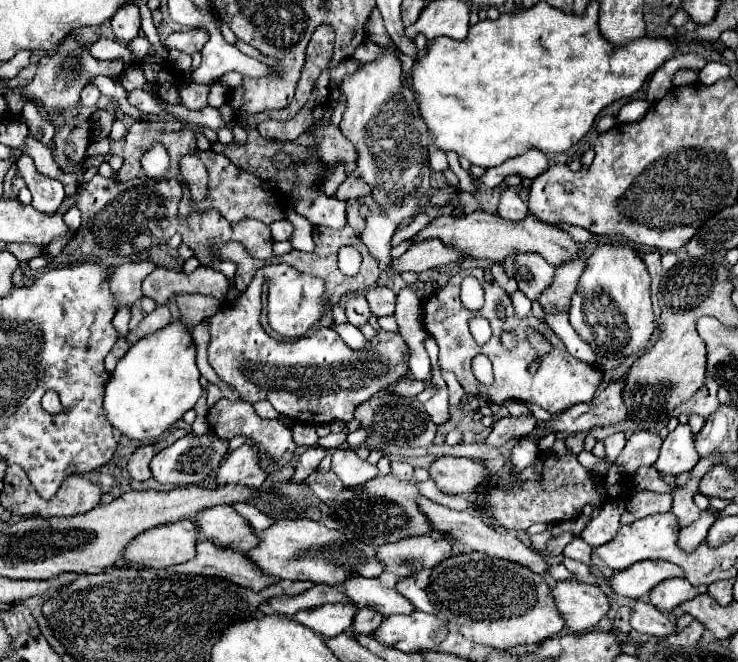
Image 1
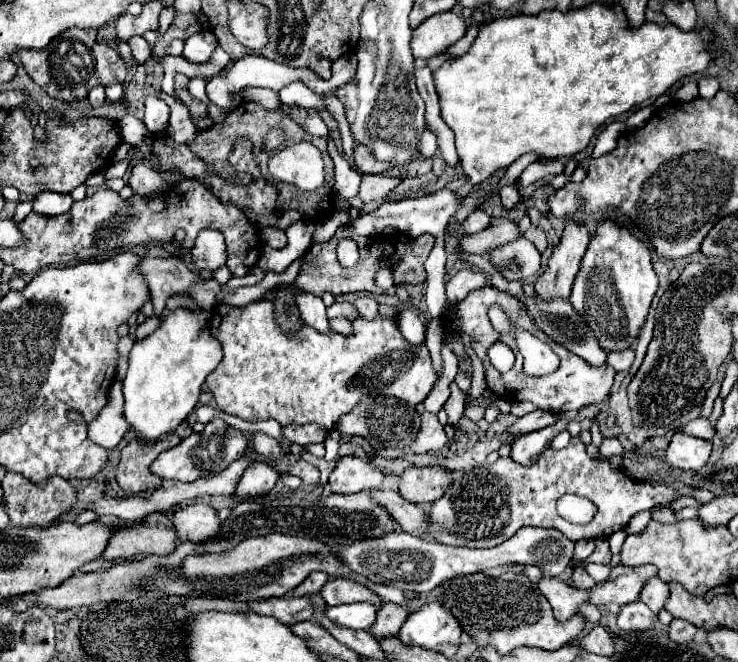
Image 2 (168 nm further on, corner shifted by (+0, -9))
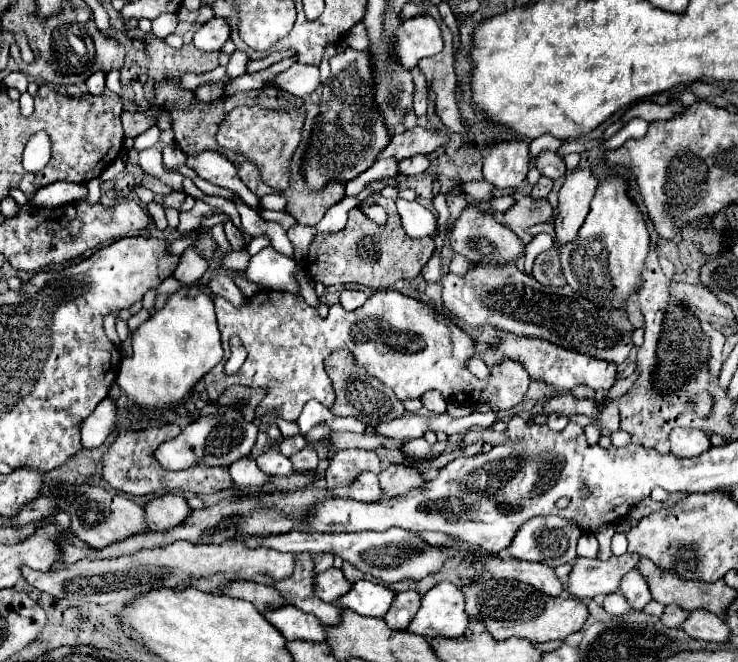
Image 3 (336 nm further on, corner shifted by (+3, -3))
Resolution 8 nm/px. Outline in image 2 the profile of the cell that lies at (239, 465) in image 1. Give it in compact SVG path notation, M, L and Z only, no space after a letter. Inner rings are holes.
M254 461L242 475L238 487L236 487L236 497L240 499L248 499L248 497L260 497L264 493L268 493L276 481L278 481L280 473L266 461Z

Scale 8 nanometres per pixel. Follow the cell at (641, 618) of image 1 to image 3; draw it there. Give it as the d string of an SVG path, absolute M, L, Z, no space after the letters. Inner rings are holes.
M615 593L615 595L607 595L605 597L605 603L603 603L603 609L609 613L609 615L627 615L633 611L631 603L621 595L621 593Z

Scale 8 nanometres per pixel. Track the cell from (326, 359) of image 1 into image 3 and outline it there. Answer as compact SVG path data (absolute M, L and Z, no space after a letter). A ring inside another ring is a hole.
M393 289L377 291L375 295L371 295L365 301L365 307L359 307L357 311L345 311L343 307L333 305L329 311L329 317L325 317L325 319L319 317L317 309L309 307L301 297L293 297L293 295L281 293L281 291L259 291L257 295L253 295L249 301L245 301L239 307L231 305L223 297L215 297L215 313L217 313L217 323L219 323L219 331L221 331L224 356L221 363L203 377L203 381L207 385L209 401L215 403L225 393L225 389L231 385L245 385L245 387L253 387L253 389L261 387L261 389L265 389L265 397L255 411L257 417L279 415L285 421L297 421L303 405L311 399L323 403L325 407L333 407L335 391L333 391L331 379L329 379L323 363L337 349L347 349L359 367L363 367L371 377L377 377L381 383L391 387L401 401L419 399L419 397L423 397L425 391L439 389L447 401L469 403L469 405L483 401L483 403L491 405L493 411L509 411L525 399L525 393L529 387L529 375L525 375L523 365L517 361L503 363L501 367L491 367L491 377L485 381L475 379L465 369L467 359L471 359L475 355L475 347L473 347L471 339L469 337L463 339L461 329L453 327L453 323L447 317L439 315L429 305L423 305L423 303L419 303L411 297L405 297ZM233 335L237 335L241 339L243 347L247 349L247 359L243 363L243 369L239 369L235 375L227 377L223 367L229 359L229 339Z

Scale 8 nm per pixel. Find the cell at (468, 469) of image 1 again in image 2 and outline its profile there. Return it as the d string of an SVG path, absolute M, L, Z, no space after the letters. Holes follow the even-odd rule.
M408 467L400 475L400 495L412 503L432 503L452 483L444 467Z

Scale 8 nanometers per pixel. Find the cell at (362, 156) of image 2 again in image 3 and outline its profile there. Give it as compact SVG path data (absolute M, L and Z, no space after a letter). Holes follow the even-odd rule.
M417 127L413 131L403 131L397 135L391 135L387 147L379 153L377 159L407 159L413 155L429 155L439 145L447 143L447 135L443 131L429 131L423 127Z

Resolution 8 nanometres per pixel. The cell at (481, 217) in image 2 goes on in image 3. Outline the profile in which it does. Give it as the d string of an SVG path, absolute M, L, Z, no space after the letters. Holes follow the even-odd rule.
M509 195L509 197L495 197L489 205L489 213L503 213L507 211L511 205L515 203L515 199Z

